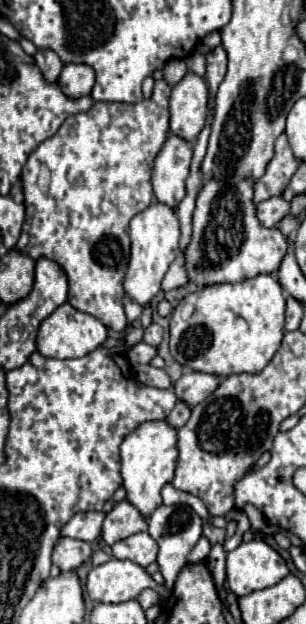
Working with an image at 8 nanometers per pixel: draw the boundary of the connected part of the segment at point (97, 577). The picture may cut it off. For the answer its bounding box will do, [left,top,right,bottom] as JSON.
[87,559,171,603]

